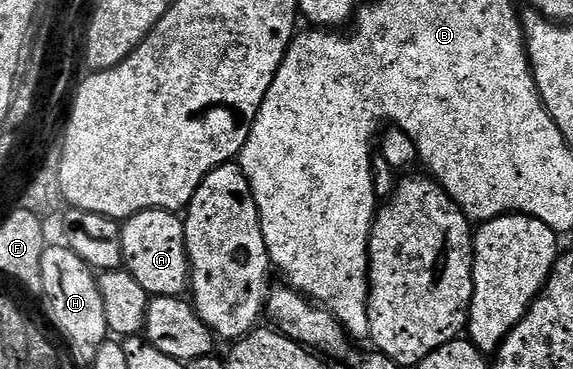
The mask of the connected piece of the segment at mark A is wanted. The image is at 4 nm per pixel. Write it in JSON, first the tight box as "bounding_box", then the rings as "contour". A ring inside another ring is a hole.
{"bounding_box":[121,208,191,297],"contour":[[[152,208],[135,214],[121,224],[124,271],[129,272],[147,290],[150,297],[184,297],[191,284],[189,255],[185,245],[185,221],[178,213]]]}

